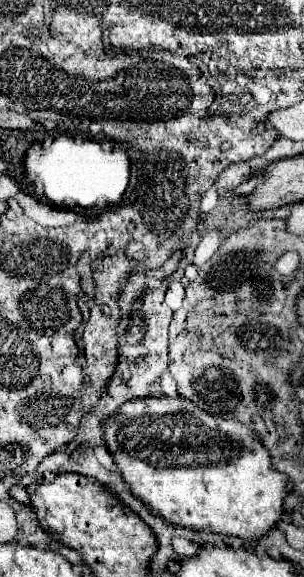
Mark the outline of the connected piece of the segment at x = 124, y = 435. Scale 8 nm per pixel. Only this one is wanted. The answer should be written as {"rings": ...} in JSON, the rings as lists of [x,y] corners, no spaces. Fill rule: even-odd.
{"rings":[[[146,397],[124,403],[116,415],[108,417],[104,435],[108,451],[132,493],[158,509],[168,523],[254,541],[264,537],[282,519],[288,475],[272,467],[268,449],[260,437],[236,419],[212,417],[184,397]]]}

